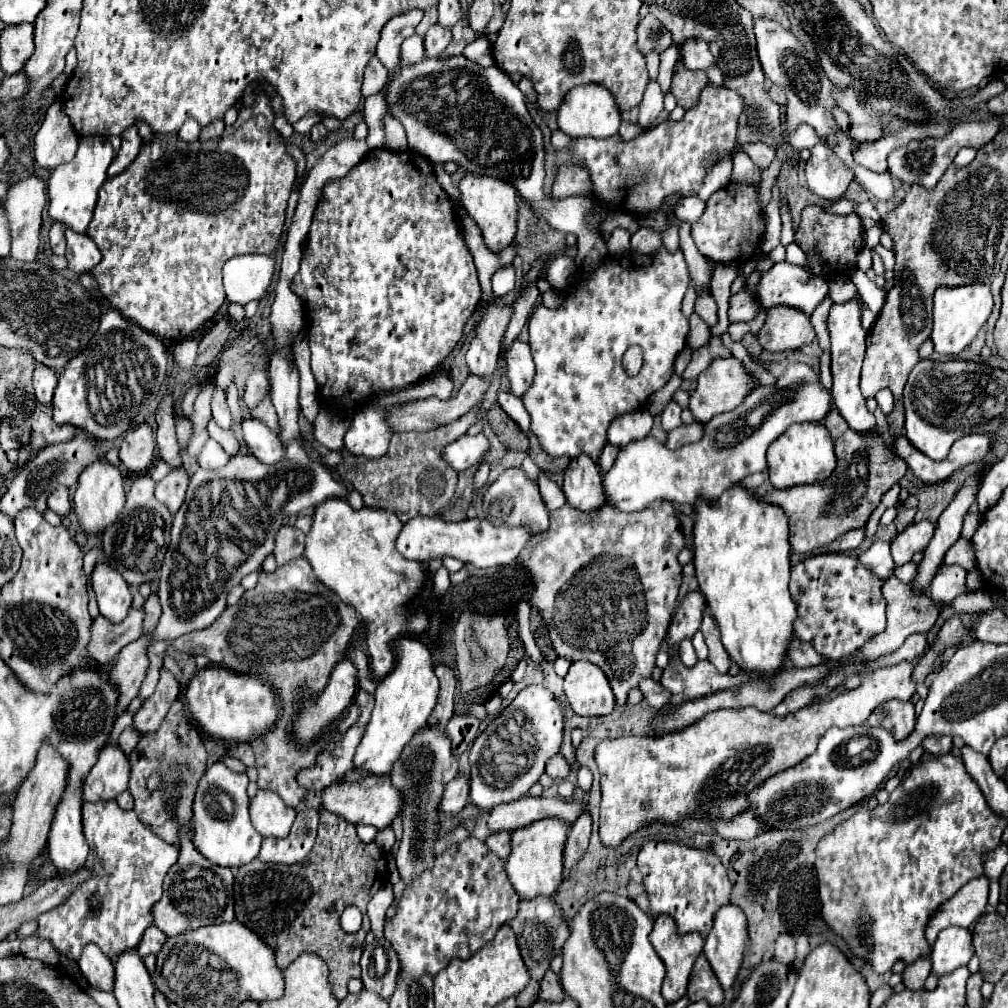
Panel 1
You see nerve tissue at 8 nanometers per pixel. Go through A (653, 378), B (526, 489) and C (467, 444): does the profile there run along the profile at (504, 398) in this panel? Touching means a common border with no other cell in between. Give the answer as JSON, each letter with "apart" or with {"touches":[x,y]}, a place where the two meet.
{"A":{"touches":[526,413]},"B":"apart","C":"apart"}

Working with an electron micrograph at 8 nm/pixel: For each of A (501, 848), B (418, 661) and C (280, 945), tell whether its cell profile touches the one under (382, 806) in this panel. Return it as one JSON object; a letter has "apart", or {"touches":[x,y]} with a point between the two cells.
{"A":"apart","B":{"touches":[376,774]},"C":{"touches":[338,817]}}

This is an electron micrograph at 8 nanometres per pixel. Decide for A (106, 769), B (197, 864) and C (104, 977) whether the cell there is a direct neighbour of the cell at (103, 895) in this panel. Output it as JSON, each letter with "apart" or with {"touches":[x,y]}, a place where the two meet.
{"A":{"touches":[99,800]},"B":{"touches":[162,883]},"C":{"touches":[98,947]}}

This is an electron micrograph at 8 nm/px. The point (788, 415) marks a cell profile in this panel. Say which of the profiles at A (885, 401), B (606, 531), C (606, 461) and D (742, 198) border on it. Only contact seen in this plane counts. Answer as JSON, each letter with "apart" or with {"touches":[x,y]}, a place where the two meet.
{"A":"apart","B":{"touches":[640,510]},"C":{"touches":[613,461]},"D":"apart"}

